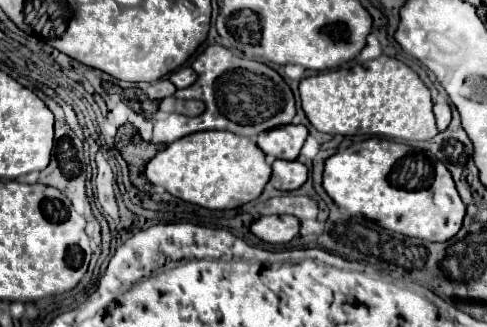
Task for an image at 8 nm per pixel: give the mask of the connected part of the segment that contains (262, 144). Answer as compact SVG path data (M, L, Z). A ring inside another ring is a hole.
M281 125L271 131L265 131L257 137L259 149L265 153L265 159L270 165L276 159L297 159L303 143L307 139L307 129L303 125Z

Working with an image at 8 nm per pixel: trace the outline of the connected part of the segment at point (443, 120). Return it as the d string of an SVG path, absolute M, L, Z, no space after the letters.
M437 103L433 107L433 113L435 113L435 119L437 119L437 129L445 131L447 125L451 123L451 107L447 103Z

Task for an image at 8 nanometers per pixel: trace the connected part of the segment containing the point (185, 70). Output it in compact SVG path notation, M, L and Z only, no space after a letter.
M185 65L185 67L177 69L175 73L171 73L169 81L171 81L177 89L185 89L185 87L189 87L189 85L193 85L193 83L197 81L197 73L195 73L189 65Z

